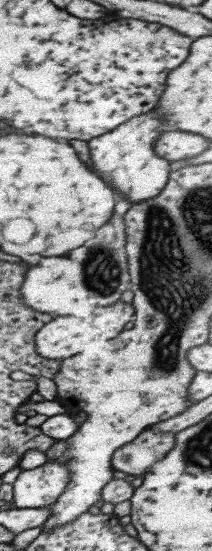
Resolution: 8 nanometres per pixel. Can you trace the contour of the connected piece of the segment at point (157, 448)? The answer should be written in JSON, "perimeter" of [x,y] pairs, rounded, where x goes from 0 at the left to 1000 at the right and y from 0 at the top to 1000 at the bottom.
{"perimeter":[[[717,777],[670,782],[623,802],[528,826],[542,853],[656,864],[698,857],[825,808],[830,784],[741,784]]]}

